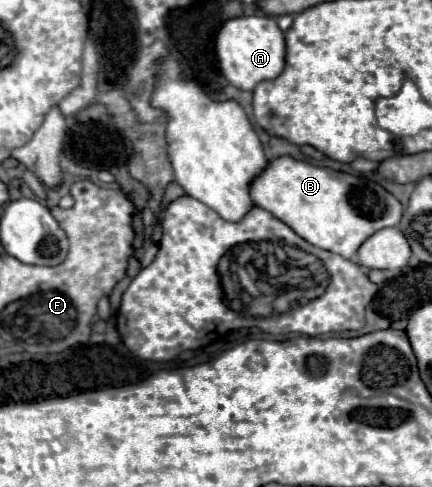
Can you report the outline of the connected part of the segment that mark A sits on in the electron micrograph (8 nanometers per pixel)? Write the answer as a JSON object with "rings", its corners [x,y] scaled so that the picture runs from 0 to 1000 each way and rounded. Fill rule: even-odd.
{"rings":[[[549,33],[525,41],[498,74],[498,115],[512,152],[558,185],[586,185],[609,164],[632,164],[660,136],[660,78],[627,33]]]}

